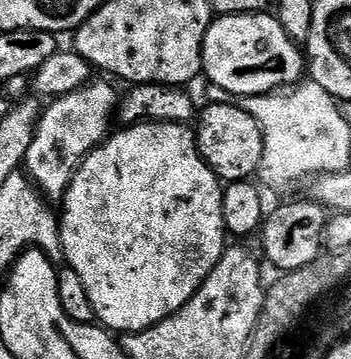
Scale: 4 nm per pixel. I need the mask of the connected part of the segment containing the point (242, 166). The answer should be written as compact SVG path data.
M207 103L199 111L194 131L200 156L215 170L223 183L236 183L251 179L256 173L264 154L262 130L237 103Z

